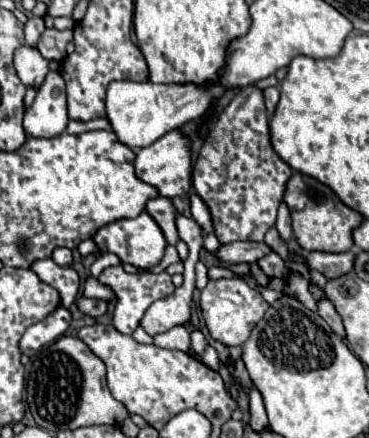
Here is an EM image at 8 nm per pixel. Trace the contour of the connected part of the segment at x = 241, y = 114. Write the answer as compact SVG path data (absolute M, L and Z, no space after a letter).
M255 85L239 89L213 121L193 169L195 193L211 211L219 243L263 241L267 229L275 225L277 207L283 201L285 185L291 175L291 167L271 145L263 89Z

